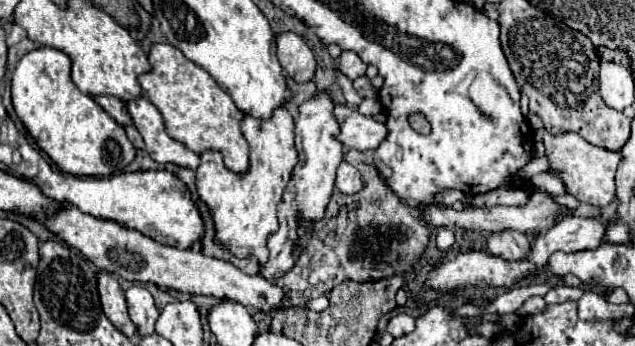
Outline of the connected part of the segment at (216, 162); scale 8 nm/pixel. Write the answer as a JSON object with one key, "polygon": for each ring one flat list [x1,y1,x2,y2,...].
{"polygon":[[276,108,274,116,270,120,254,120,252,116,244,116,242,120,242,132,250,144,250,170,242,176,226,170,222,162,222,154,208,150,200,158,200,166,196,170,196,188,200,200,208,206,212,220,214,220,214,240,224,246,232,256,236,258,250,258,254,256,260,266,266,264,268,260,268,248,266,240,270,234,278,230,278,204,282,202,284,190,292,178,292,170,298,164,298,152,294,146,294,120,286,108]]}

